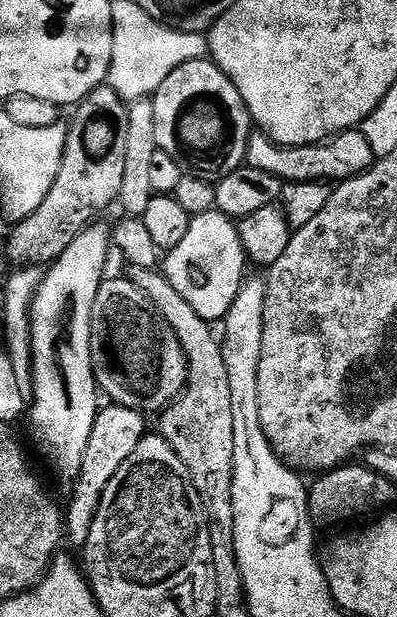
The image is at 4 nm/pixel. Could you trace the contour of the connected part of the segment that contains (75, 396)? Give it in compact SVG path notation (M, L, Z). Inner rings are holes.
M92 224L86 230L81 231L77 236L77 240L73 240L73 244L69 244L69 248L65 248L65 252L61 252L61 256L56 258L54 262L46 267L43 275L43 282L39 285L39 290L35 293L35 299L31 305L31 383L33 384L33 396L29 400L29 418L31 414L31 430L35 433L35 442L39 445L39 450L43 453L43 458L49 465L55 469L55 474L61 481L67 484L74 483L81 472L81 462L85 460L85 448L89 448L89 432L93 432L93 424L95 417L99 415L101 409L101 391L98 382L95 381L95 373L93 372L93 356L91 355L91 317L93 316L93 304L97 292L101 288L101 284L105 280L103 269L107 266L107 253L112 253L113 243L111 241L111 230L108 227L99 226L100 224Z

